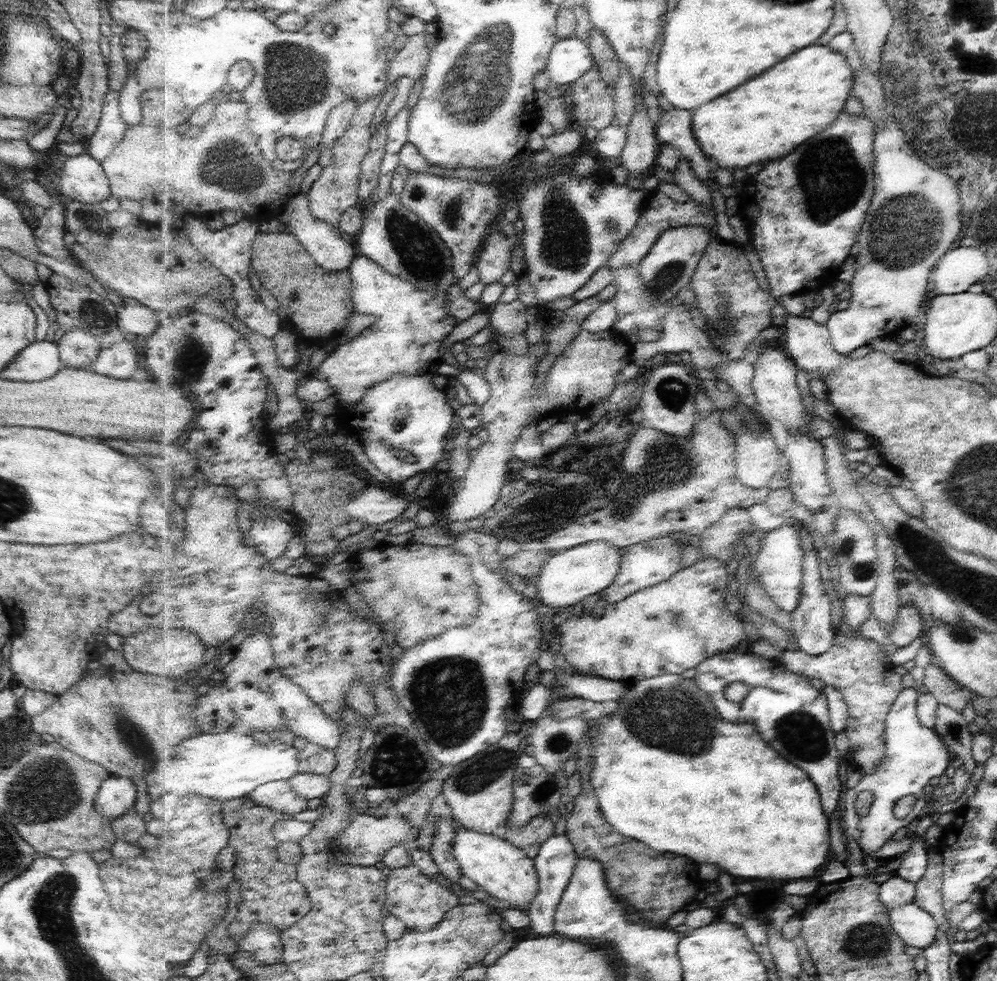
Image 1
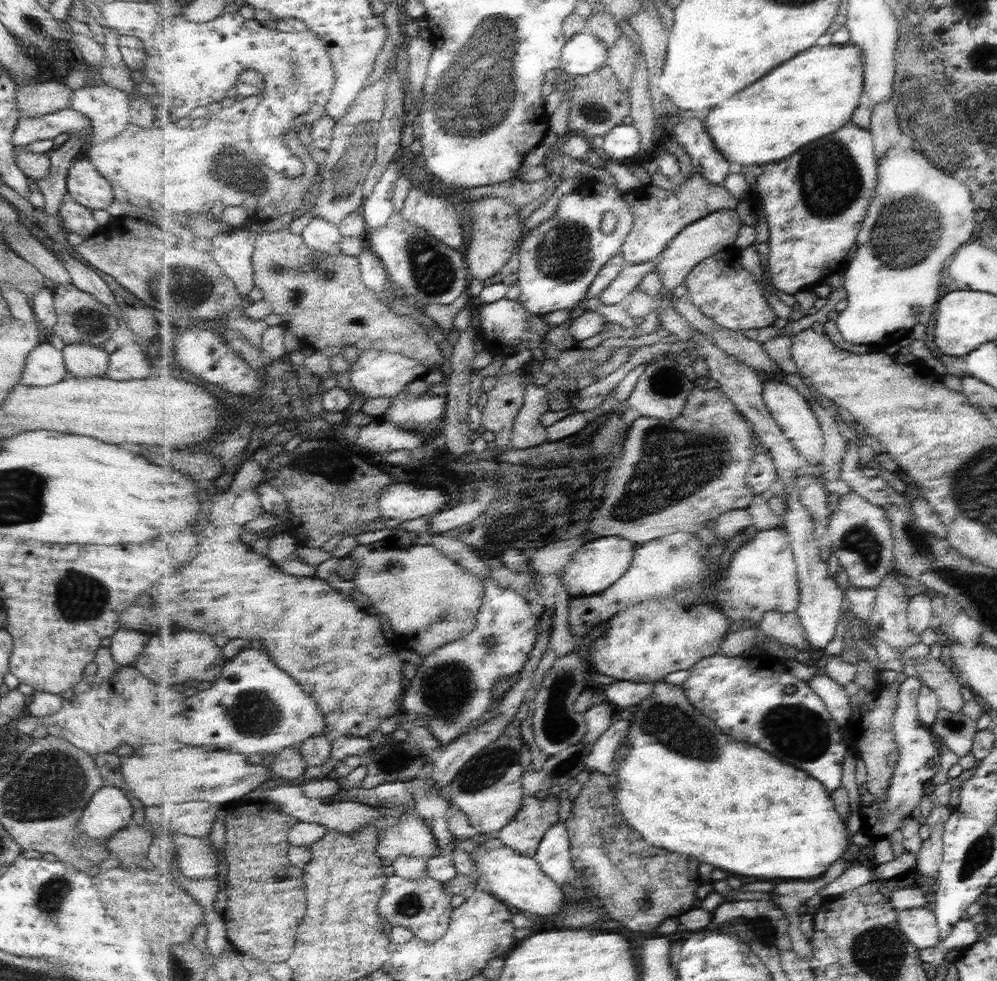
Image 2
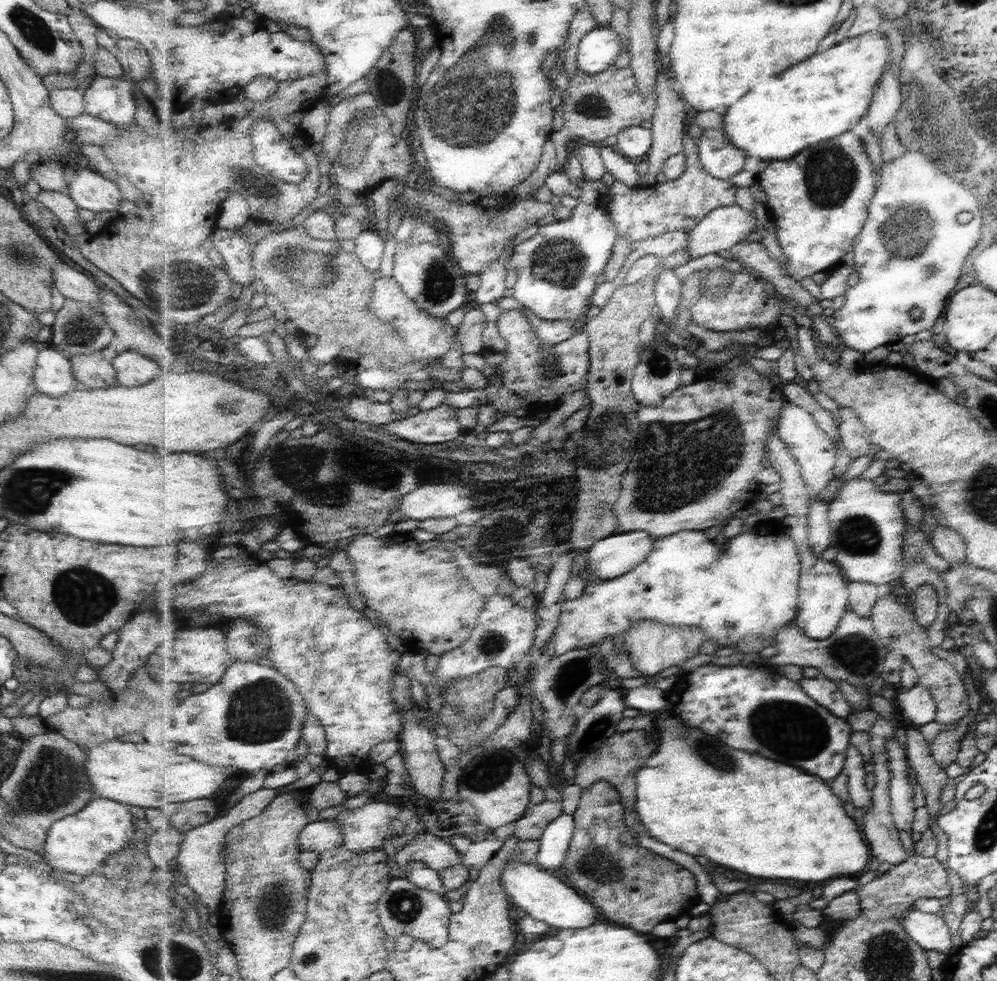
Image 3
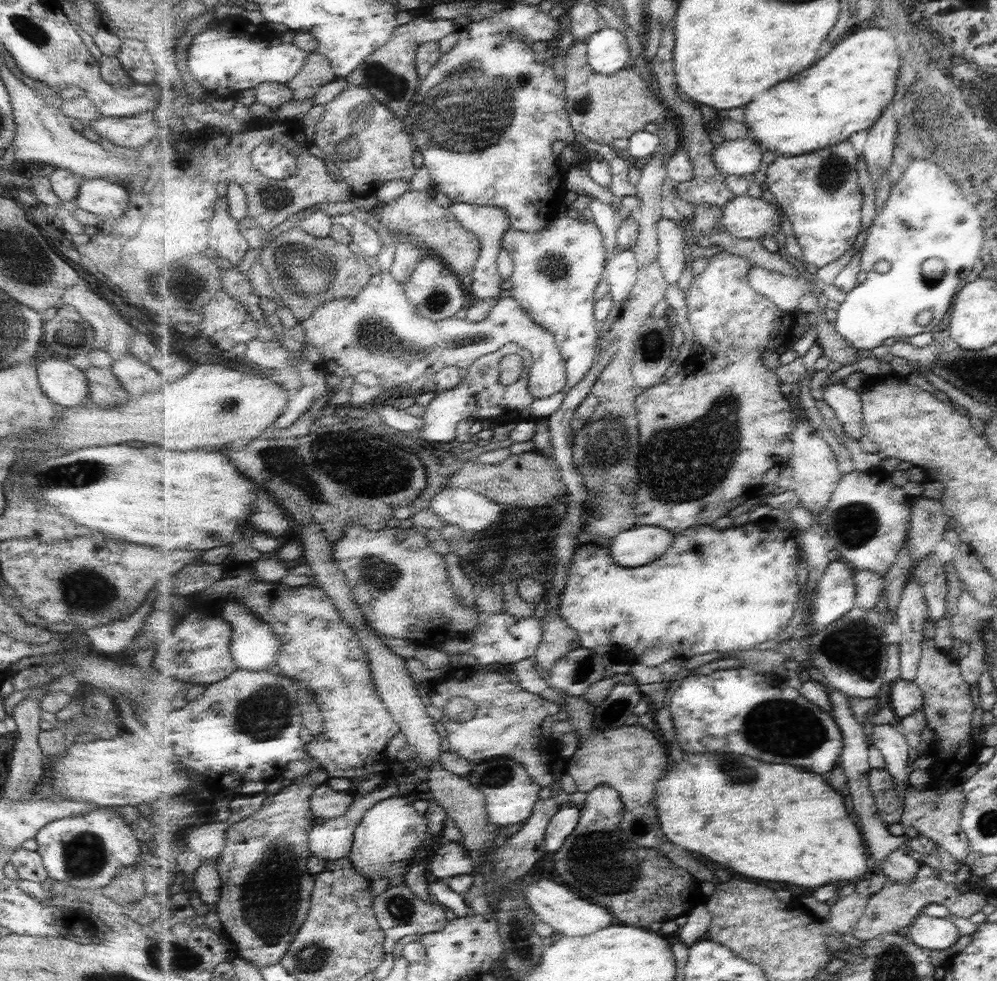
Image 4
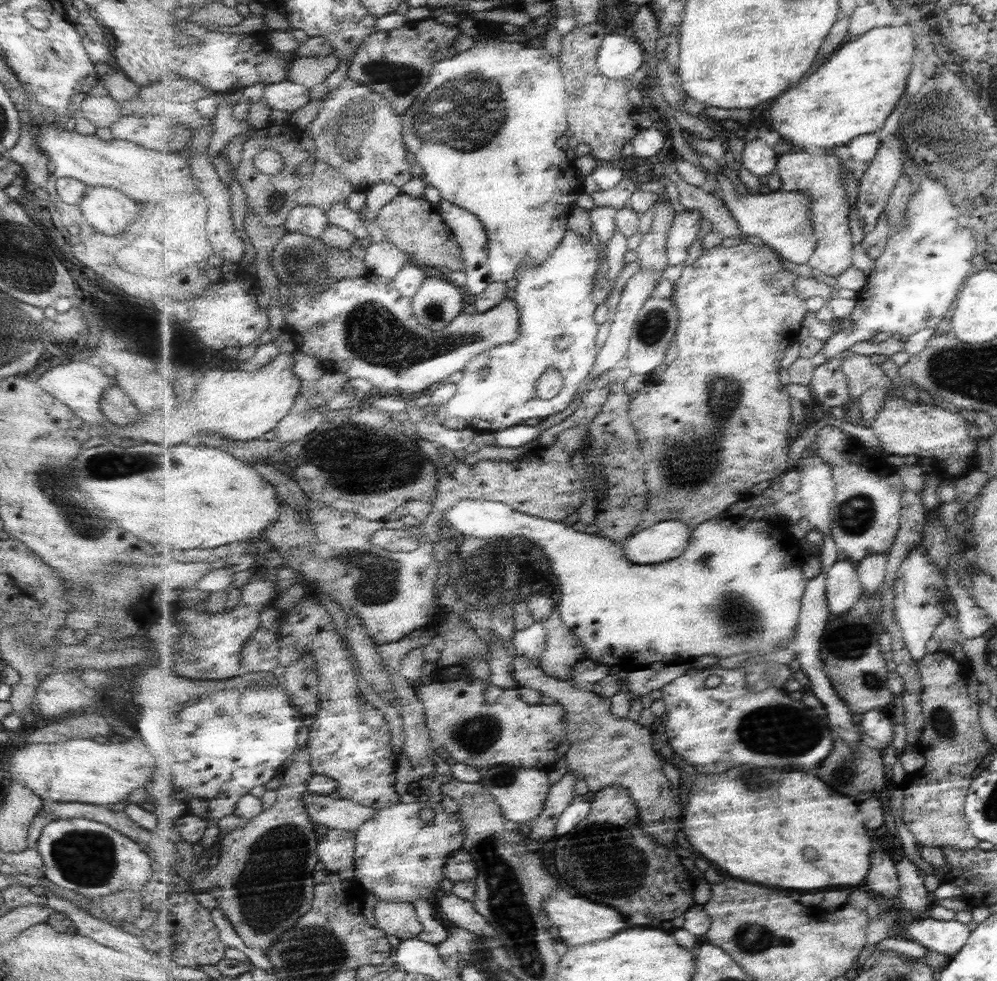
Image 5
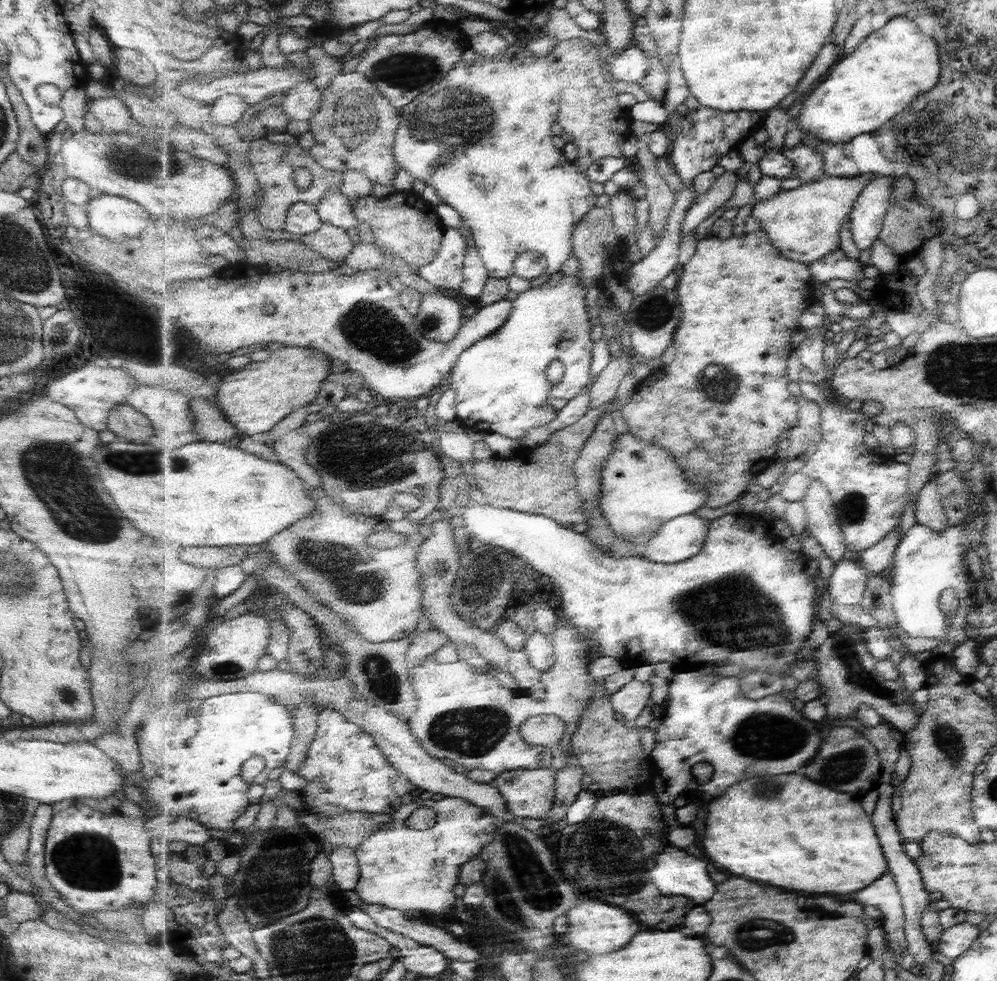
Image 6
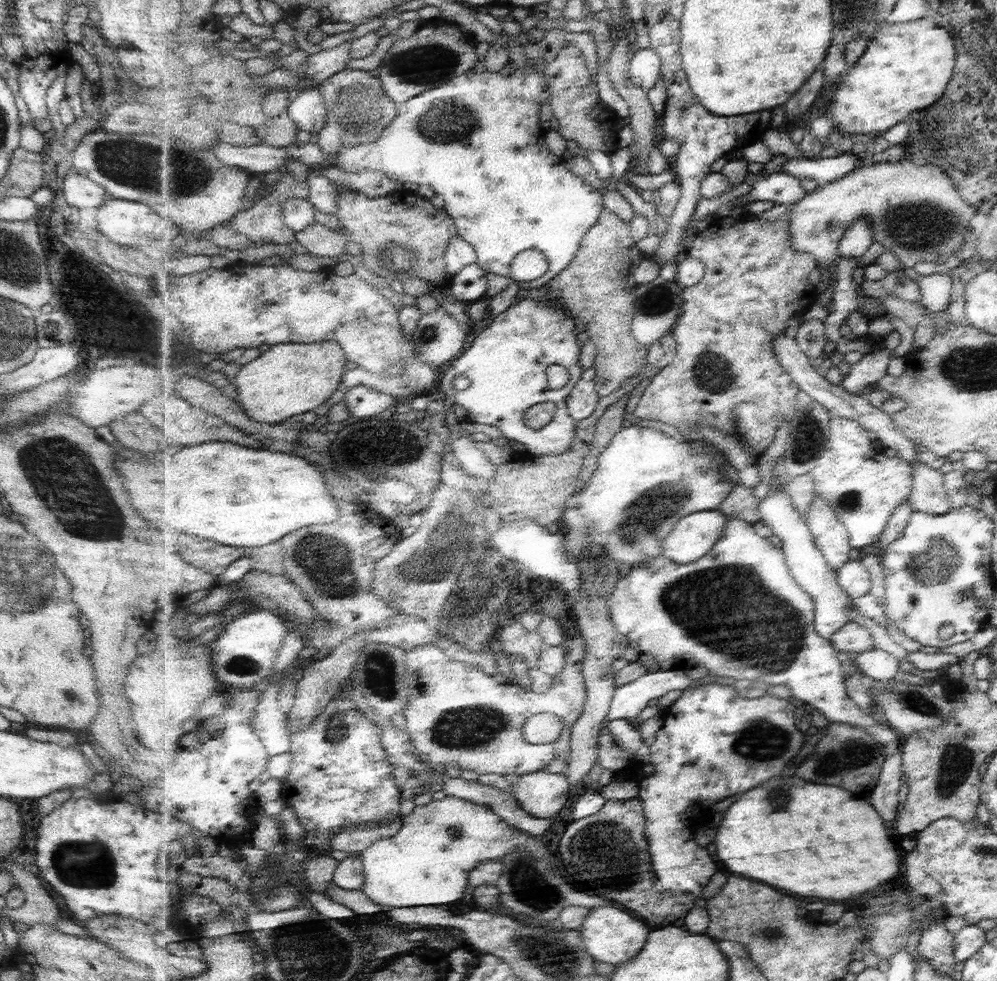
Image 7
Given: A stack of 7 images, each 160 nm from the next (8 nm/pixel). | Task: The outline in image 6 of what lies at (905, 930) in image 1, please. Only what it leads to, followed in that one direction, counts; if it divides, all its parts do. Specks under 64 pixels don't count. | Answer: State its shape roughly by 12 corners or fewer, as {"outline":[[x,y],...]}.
{"outline":[[973,924],[943,930],[939,952],[958,959],[981,937]]}

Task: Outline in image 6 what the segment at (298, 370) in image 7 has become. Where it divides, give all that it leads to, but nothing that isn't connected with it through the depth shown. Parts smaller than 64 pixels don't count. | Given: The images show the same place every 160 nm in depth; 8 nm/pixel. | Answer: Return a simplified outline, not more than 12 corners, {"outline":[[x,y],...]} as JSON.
{"outline":[[284,346],[223,377],[217,405],[242,435],[316,402],[333,373]]}

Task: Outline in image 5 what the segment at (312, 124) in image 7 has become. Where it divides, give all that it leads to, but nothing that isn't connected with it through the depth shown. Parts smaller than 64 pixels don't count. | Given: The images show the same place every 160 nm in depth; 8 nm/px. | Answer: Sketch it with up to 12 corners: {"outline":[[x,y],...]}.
{"outline":[[291,80],[265,85],[268,108],[288,114],[313,102],[311,89]]}

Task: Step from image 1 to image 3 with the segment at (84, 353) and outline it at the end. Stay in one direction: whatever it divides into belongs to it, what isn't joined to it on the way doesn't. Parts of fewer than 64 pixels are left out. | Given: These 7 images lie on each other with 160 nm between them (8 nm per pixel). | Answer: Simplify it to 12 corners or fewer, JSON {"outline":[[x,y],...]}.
{"outline":[[73,355],[71,376],[85,389],[116,384],[114,368],[100,356]]}

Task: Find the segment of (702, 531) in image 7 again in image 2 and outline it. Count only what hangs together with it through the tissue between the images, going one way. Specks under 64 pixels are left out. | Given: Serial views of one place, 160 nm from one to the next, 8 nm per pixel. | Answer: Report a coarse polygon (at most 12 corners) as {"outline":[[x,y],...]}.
{"outline":[[594,538],[561,572],[572,598],[611,588],[638,545]]}

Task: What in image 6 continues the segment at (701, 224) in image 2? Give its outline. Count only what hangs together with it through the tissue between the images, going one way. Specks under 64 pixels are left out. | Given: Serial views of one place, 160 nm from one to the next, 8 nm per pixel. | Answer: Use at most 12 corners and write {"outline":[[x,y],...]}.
{"outline":[[877,173],[823,176],[769,200],[759,219],[783,256],[817,262]]}

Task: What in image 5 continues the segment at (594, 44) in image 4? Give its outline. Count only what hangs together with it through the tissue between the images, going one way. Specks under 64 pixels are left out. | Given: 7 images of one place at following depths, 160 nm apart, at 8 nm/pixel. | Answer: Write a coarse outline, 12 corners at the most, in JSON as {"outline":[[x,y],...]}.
{"outline":[[622,30],[603,39],[600,71],[615,80],[628,80],[647,50]]}

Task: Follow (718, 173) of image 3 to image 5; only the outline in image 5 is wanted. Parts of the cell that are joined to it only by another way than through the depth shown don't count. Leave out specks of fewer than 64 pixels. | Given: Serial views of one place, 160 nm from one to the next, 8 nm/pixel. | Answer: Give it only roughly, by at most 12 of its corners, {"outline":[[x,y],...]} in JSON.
{"outline":[[756,138],[745,143],[740,157],[752,174],[778,172],[779,155]]}

